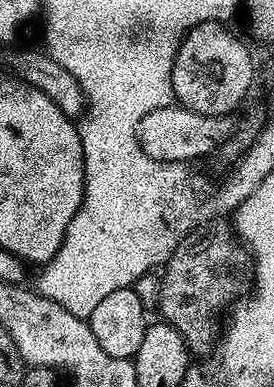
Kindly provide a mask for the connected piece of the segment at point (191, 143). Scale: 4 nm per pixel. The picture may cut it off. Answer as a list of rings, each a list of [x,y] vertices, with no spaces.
[[[182,105],[153,109],[139,124],[139,144],[149,157],[166,163],[190,164],[191,159],[203,159],[213,155],[231,138],[237,123],[231,115],[206,115],[190,111]]]

